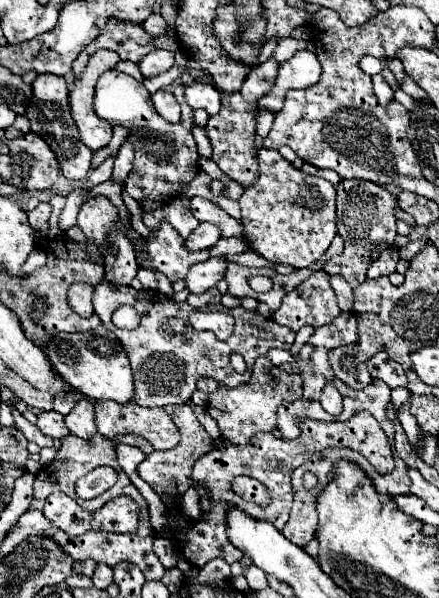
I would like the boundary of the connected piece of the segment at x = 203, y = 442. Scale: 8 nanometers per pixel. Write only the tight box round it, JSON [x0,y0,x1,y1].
[137,404,213,514]

